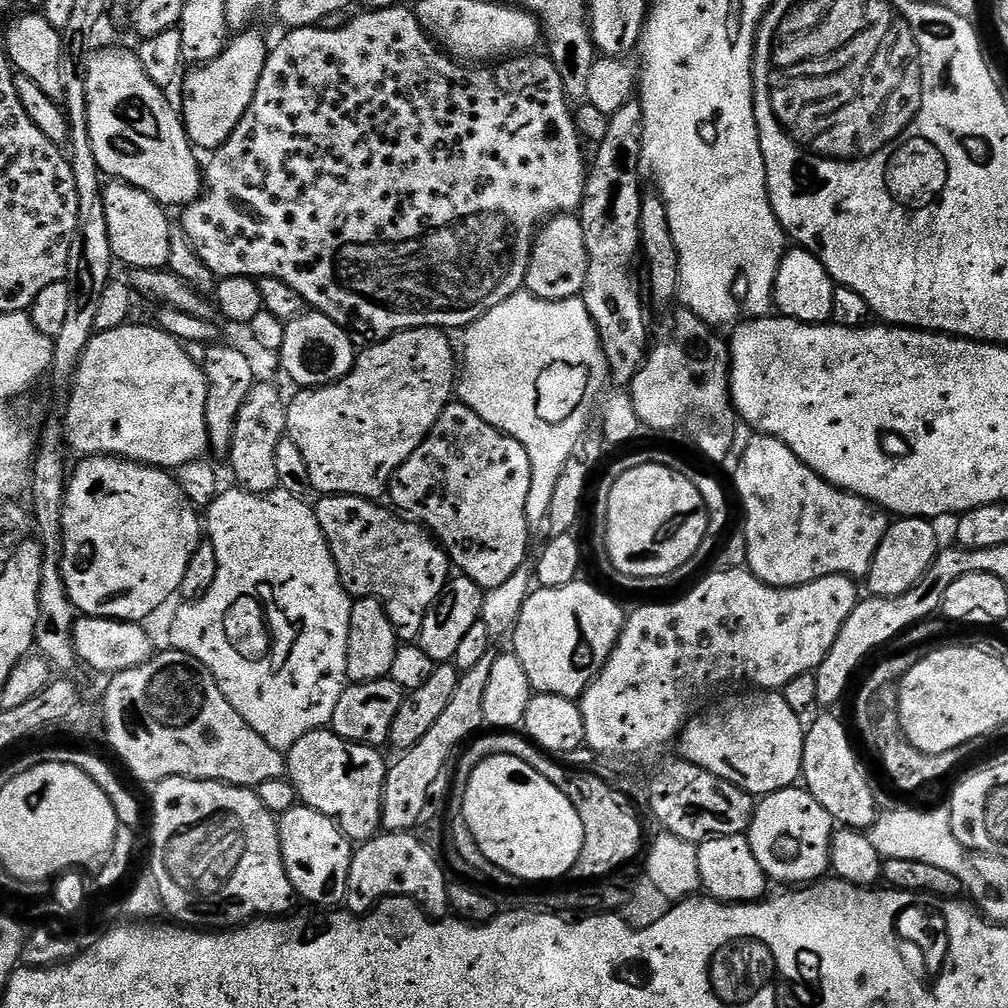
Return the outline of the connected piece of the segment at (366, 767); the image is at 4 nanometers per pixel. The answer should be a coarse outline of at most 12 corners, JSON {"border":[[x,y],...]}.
{"border":[[331,730],[298,738],[301,805],[353,842],[381,831],[386,763]]}

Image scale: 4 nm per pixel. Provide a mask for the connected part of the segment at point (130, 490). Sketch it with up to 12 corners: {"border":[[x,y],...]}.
{"border":[[90,456],[64,490],[77,613],[147,621],[202,520],[171,471]]}

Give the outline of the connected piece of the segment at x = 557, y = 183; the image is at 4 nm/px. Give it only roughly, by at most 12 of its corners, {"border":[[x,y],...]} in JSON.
{"border":[[294,28],[178,224],[357,341],[584,197],[547,55]]}

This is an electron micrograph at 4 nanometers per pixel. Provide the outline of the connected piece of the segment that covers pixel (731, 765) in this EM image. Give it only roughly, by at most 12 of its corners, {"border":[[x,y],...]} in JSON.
{"border":[[779,691],[693,715],[679,755],[763,798],[801,779]]}

